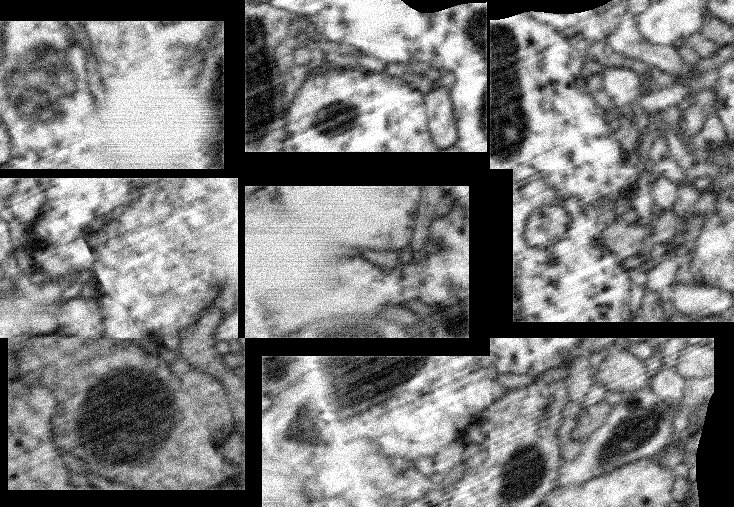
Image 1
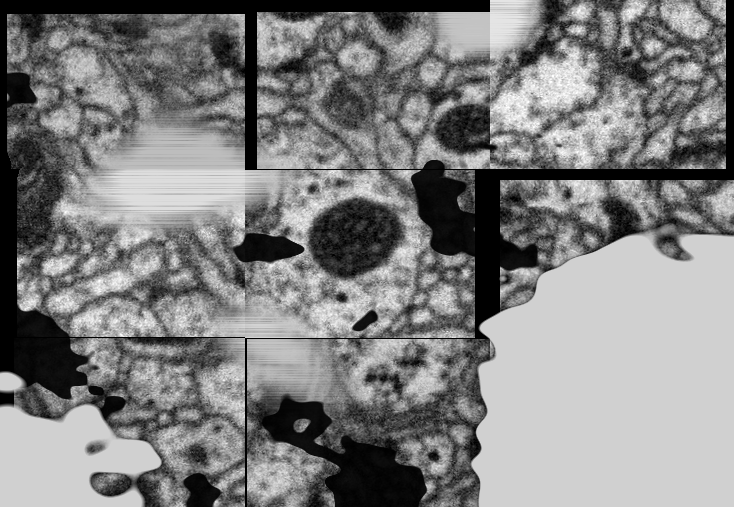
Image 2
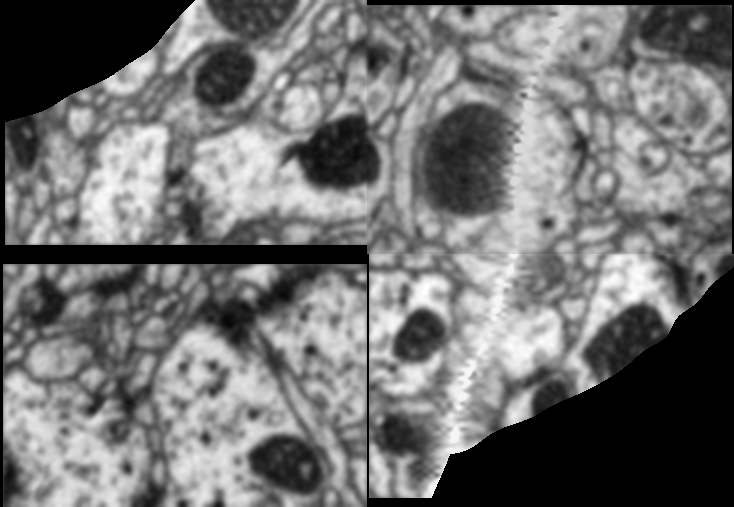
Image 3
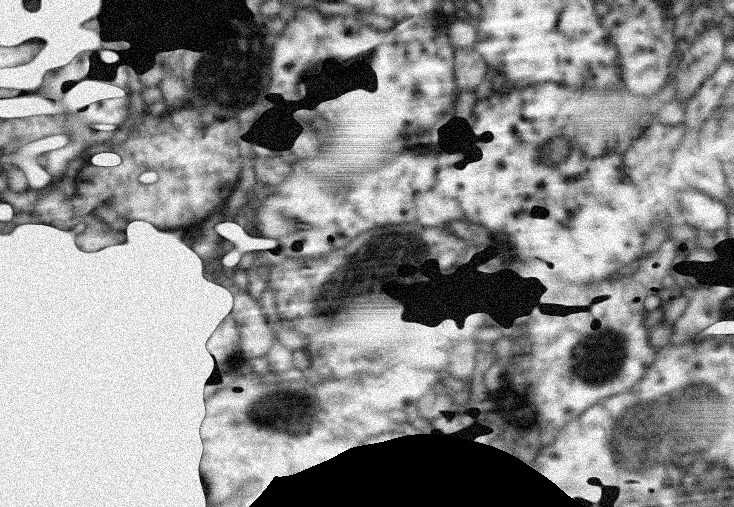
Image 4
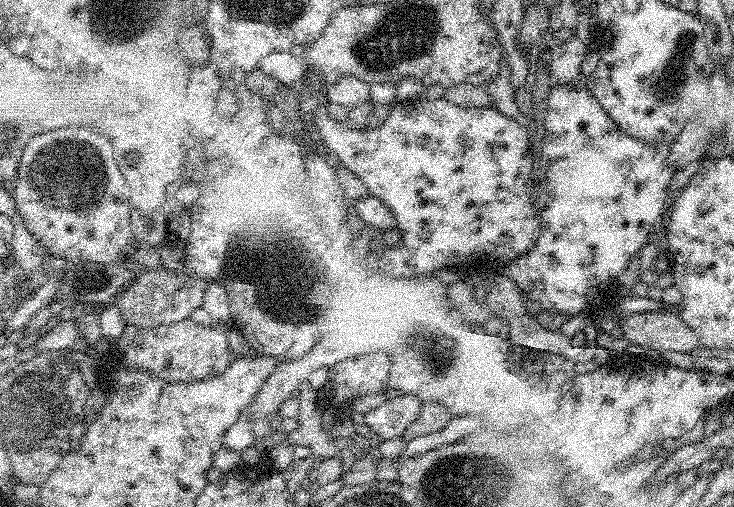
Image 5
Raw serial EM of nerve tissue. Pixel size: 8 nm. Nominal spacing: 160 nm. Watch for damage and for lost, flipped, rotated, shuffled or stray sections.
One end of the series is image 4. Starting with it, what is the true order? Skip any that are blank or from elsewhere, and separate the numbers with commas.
4, 1, 2, 3, 5

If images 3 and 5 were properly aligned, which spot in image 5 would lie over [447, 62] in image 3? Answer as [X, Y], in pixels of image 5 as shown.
[270, 369]

